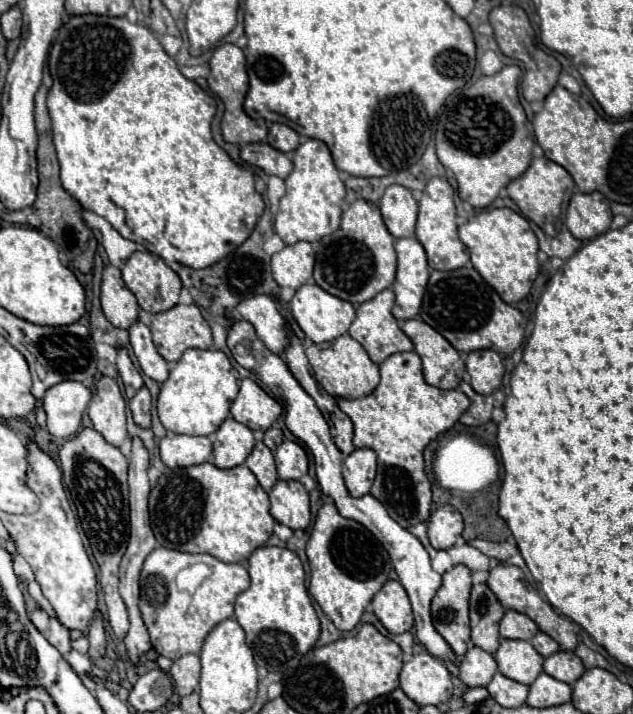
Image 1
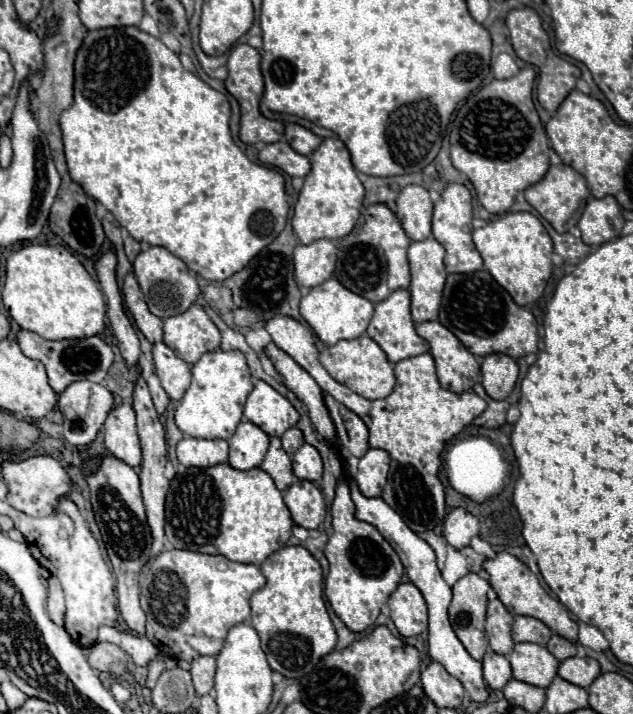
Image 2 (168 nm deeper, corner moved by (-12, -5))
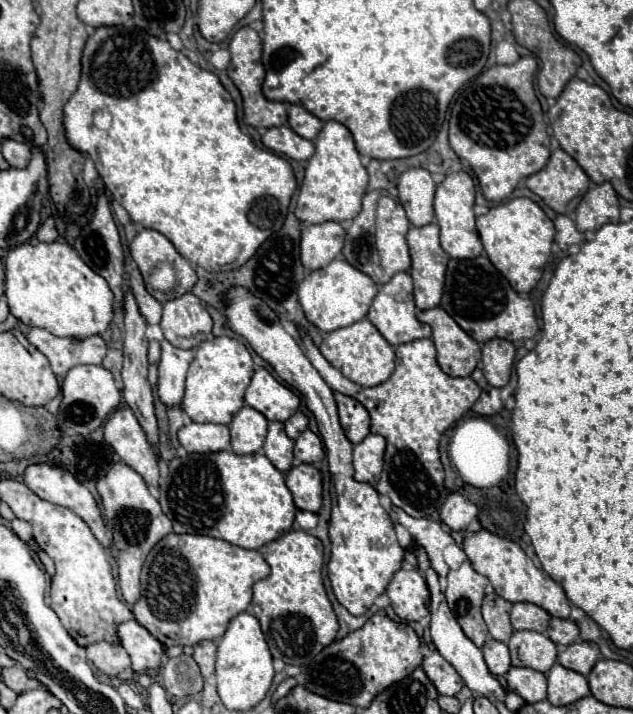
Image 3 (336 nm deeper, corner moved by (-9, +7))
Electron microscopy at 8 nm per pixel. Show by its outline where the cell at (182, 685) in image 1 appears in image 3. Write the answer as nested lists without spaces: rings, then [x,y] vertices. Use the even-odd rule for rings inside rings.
[[[205,640],[195,646],[193,658],[199,664],[201,674],[205,678],[209,678],[215,672],[215,652],[217,652],[217,642],[213,642],[213,640]]]

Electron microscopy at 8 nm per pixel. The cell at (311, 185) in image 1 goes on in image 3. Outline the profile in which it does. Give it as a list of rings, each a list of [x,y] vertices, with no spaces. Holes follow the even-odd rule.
[[[329,120],[315,138],[315,154],[305,167],[305,180],[299,190],[295,216],[303,224],[351,220],[361,212],[361,198],[367,190],[367,182],[369,176],[361,164],[361,154],[355,148],[349,128],[341,122]]]

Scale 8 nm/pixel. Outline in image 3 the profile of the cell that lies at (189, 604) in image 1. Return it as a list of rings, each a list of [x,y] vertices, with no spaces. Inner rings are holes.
[[[169,534],[147,554],[141,570],[141,600],[133,614],[166,647],[195,646],[225,634],[233,616],[247,610],[253,584],[269,576],[269,564],[257,550],[199,534]]]

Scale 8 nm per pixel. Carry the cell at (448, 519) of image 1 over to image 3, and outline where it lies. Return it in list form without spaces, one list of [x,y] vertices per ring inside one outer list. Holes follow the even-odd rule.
[[[459,492],[449,494],[441,508],[441,520],[451,528],[451,530],[467,530],[469,522],[477,516],[477,508],[473,502],[469,502],[465,496]]]

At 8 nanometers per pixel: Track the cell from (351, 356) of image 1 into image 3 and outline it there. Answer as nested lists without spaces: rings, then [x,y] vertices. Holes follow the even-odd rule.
[[[367,318],[351,326],[333,330],[327,338],[323,338],[319,350],[331,366],[339,368],[349,380],[361,386],[377,386],[385,382],[395,370],[395,352],[391,344],[381,336],[381,332]]]

